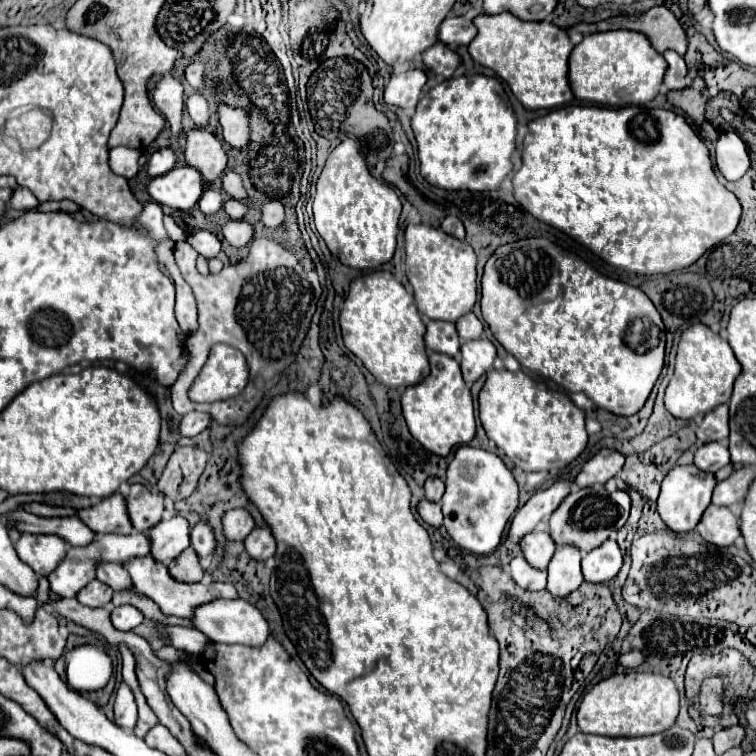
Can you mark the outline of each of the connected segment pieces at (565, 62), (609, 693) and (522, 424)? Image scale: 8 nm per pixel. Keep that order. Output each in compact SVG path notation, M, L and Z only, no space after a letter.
M511 13L477 15L473 23L479 33L469 43L471 57L477 63L493 69L503 81L507 81L513 95L523 103L523 107L553 109L573 101L573 91L567 77L573 43L563 29L559 29L551 21L521 21Z
M629 671L611 675L599 681L589 693L585 693L577 723L583 733L611 735L611 737L641 737L655 735L669 729L679 715L679 691L675 683L659 673Z
M489 371L479 393L479 419L489 439L523 471L567 467L587 445L585 415L563 391L535 381L525 371Z

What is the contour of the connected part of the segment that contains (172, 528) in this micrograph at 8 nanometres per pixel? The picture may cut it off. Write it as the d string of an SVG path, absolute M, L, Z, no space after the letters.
M177 515L173 519L163 519L155 529L149 529L151 553L161 563L171 563L179 553L189 547L189 523Z

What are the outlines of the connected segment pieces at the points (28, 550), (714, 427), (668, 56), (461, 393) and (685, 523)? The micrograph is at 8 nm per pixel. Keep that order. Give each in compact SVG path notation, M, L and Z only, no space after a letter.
M25 533L15 541L15 551L37 575L49 575L61 557L65 557L65 541L57 535Z
M723 403L709 411L703 423L697 427L697 439L701 443L725 441L729 437L729 405Z
M673 51L663 53L663 57L665 57L665 61L669 63L667 73L665 73L665 81L663 81L663 83L665 83L665 87L667 87L669 91L679 91L679 89L687 87L687 83L685 83L687 67L685 67L683 57L679 57L679 55L677 55L677 53L673 53Z
M443 353L429 355L431 373L417 385L409 385L401 395L403 417L413 437L431 453L447 457L457 445L469 443L475 437L475 415L471 389L461 377L459 363Z
M675 465L663 479L661 485L661 495L657 499L657 511L665 525L675 531L675 533L685 533L695 529L697 521L701 519L703 511L711 503L711 493L715 487L717 479L713 473L705 473L697 469L695 465Z

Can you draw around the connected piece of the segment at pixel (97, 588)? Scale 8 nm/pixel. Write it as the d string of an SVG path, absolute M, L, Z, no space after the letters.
M95 579L77 593L77 601L85 607L107 607L111 603L111 595L113 589L109 589L109 585Z

